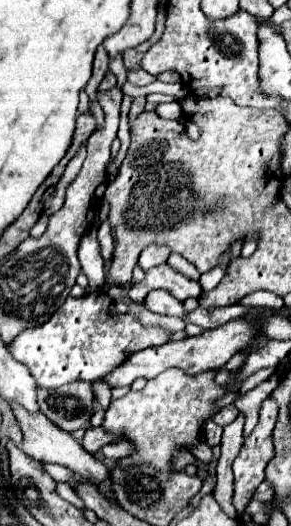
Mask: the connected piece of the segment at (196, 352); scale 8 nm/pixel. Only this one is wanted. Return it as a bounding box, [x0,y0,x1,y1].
[103,316,259,388]

